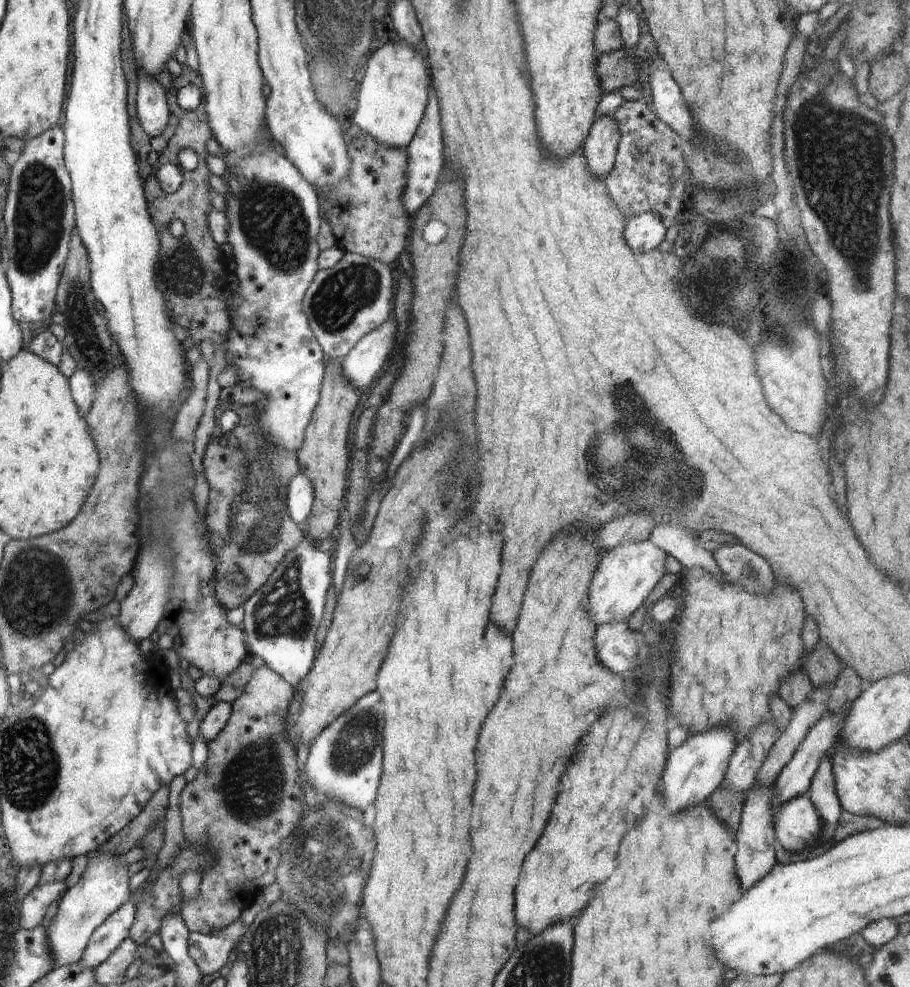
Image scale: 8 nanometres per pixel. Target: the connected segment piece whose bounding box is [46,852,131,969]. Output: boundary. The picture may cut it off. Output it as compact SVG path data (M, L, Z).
M98 852L88 857L87 862L86 872L80 876L76 886L64 891L58 911L47 923L48 948L54 960L53 969L80 961L96 928L106 922L131 898L128 887L128 866L120 862L119 856L110 856L108 852Z

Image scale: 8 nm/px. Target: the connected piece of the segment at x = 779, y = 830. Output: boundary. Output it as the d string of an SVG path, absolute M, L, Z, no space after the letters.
M804 795L782 804L773 825L778 845L788 852L805 855L822 842L822 820L811 799Z

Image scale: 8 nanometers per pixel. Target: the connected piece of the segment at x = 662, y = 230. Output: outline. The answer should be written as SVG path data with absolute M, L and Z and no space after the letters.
M644 212L644 214L627 219L623 230L626 244L634 252L657 249L667 231L664 222L665 220L656 212Z

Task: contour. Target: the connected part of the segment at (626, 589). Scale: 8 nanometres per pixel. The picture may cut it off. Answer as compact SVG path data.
M647 540L641 543L624 544L603 554L596 566L590 590L588 590L588 606L586 612L590 614L596 626L601 624L616 624L627 622L630 616L642 606L656 584L662 580L666 572L667 554L658 546Z

